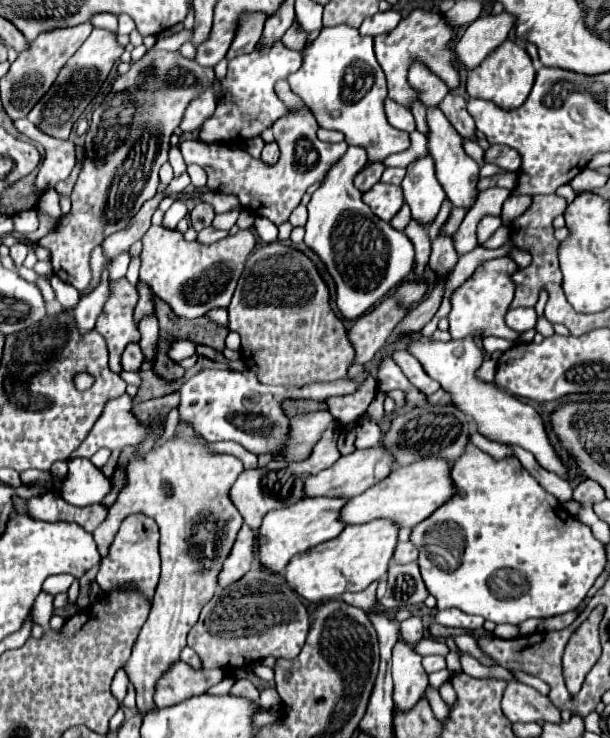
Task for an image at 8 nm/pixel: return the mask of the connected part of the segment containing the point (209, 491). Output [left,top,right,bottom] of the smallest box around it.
[94,440,243,714]

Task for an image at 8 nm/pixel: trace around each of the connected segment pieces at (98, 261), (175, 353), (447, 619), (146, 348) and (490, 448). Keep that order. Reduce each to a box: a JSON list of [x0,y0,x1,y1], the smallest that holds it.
[[80,246,104,298],[170,340,196,360],[435,608,484,628],[140,316,158,362],[469,431,514,460]]

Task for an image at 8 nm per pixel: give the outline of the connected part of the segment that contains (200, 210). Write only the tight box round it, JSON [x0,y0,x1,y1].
[190,202,214,232]

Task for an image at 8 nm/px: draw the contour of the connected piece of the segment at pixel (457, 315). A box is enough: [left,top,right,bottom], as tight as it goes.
[448,258,518,342]

